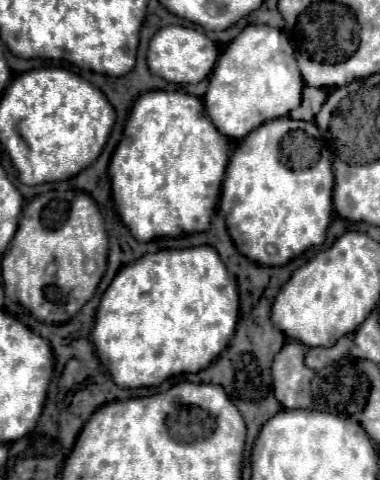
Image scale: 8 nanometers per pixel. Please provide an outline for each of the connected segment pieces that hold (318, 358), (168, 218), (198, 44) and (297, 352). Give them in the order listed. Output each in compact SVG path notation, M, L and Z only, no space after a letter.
M352 334L340 338L332 348L308 348L306 350L306 366L312 370L322 370L324 366L338 362L342 356L346 356L350 346L352 346Z
M152 90L134 102L122 140L108 166L114 206L136 240L150 242L160 236L180 236L208 230L219 202L224 170L234 150L229 139L212 126L210 118L204 114L202 100L192 94Z
M166 26L166 28L160 28L152 36L152 40L148 44L146 60L148 60L148 68L156 76L160 76L168 82L196 84L212 72L212 68L218 60L218 48L204 32L198 32L194 28L184 28L184 26Z
M288 340L274 358L272 364L274 396L284 408L312 406L312 394L308 390L312 370L304 366L304 350L306 346L300 346L300 342Z

